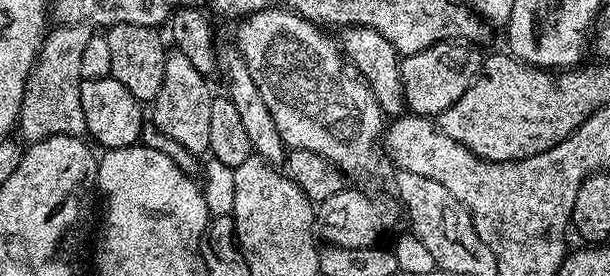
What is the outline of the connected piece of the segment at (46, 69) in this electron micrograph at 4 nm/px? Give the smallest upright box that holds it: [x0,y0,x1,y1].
[18,22,90,145]

